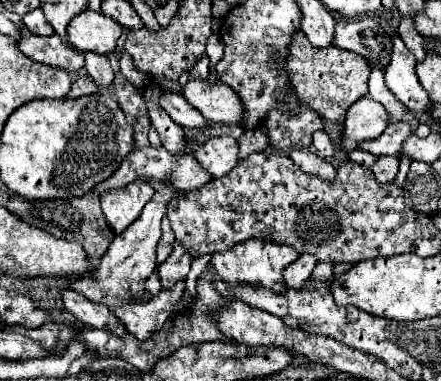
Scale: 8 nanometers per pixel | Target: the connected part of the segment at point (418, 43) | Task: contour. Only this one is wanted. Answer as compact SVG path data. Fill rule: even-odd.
M402 16L402 20L400 20L400 24L398 24L398 32L400 32L400 36L402 36L402 40L404 40L404 44L406 44L406 48L410 48L410 52L416 56L416 60L420 62L422 58L424 58L424 38L420 36L420 32L416 30L416 24L414 24L414 20L410 18L410 16Z

